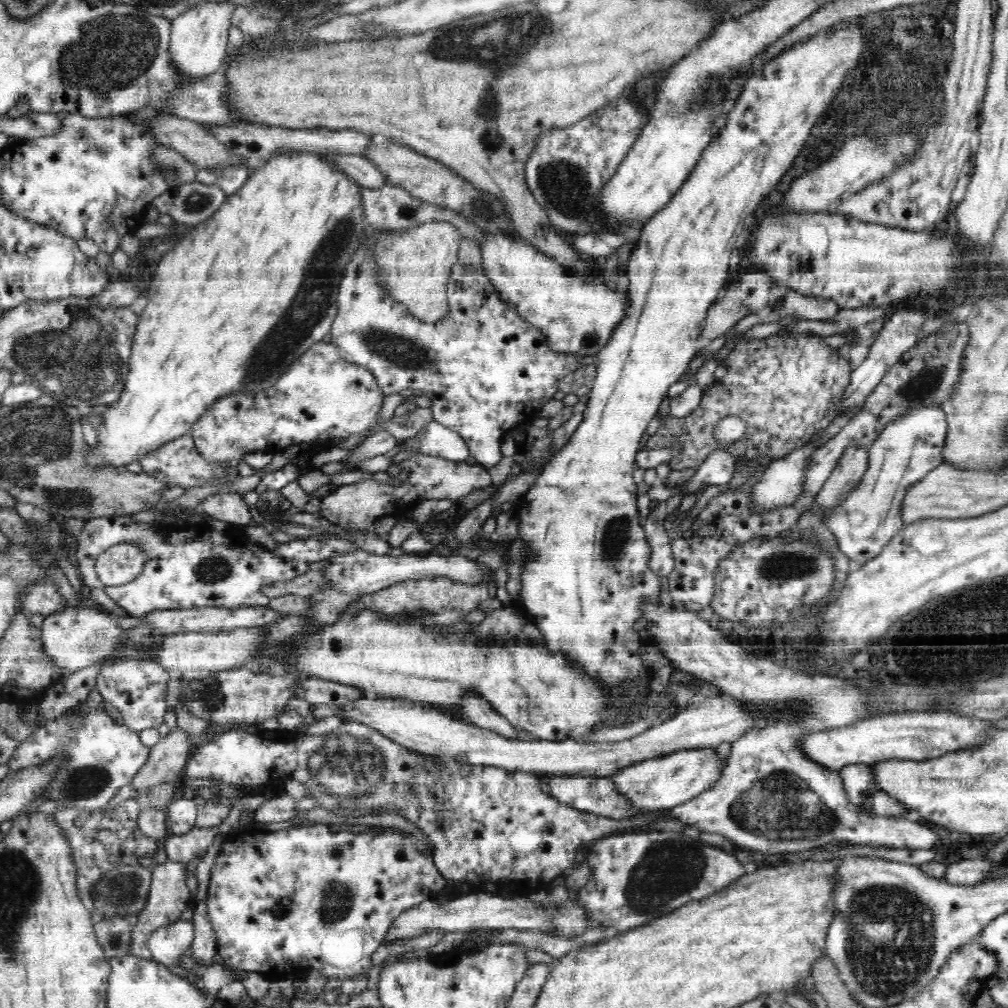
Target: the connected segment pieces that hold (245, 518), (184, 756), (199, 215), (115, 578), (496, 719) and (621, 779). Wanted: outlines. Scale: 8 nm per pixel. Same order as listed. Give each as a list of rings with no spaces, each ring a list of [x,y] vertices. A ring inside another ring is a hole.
[[[236,491],[209,496],[202,504],[203,512],[213,518],[244,529],[254,524],[248,505],[244,503],[242,495]]]
[[[174,728],[168,736],[160,737],[159,742],[151,748],[150,758],[145,762],[145,766],[135,775],[132,784],[144,792],[144,790],[152,790],[152,788],[160,784],[171,784],[178,780],[178,774],[184,770],[184,766],[188,766],[190,757],[192,757],[193,744],[189,740],[189,734],[182,728]]]
[[[198,181],[172,187],[160,194],[152,206],[168,215],[176,224],[192,227],[205,222],[226,200],[227,195],[216,185]]]
[[[133,539],[108,547],[97,558],[95,571],[106,586],[120,586],[134,581],[146,564],[142,547]]]
[[[467,695],[463,702],[465,702],[463,720],[476,725],[478,728],[490,730],[509,740],[518,740],[516,728],[506,718],[495,713],[486,701],[482,701],[476,695]]]
[[[690,748],[637,762],[619,770],[611,779],[615,792],[625,798],[638,813],[662,812],[710,790],[722,776],[724,766],[726,761],[720,759],[715,748]]]

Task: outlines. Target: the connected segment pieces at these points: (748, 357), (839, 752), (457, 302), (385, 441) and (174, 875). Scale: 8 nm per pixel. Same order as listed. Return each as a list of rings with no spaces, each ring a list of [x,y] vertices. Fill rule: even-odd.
[[[772,334],[762,340],[746,340],[740,342],[733,348],[732,352],[726,357],[726,366],[728,374],[719,382],[726,388],[728,394],[704,394],[701,403],[696,410],[693,410],[687,417],[671,418],[670,414],[661,420],[656,433],[646,440],[643,445],[645,449],[666,448],[674,442],[680,442],[681,451],[674,453],[670,462],[670,468],[673,470],[684,470],[684,468],[698,468],[700,462],[718,448],[714,440],[714,424],[718,424],[726,416],[737,416],[746,423],[746,434],[736,442],[728,445],[726,449],[736,456],[744,456],[748,462],[752,462],[752,474],[760,470],[756,458],[760,454],[770,454],[774,459],[781,459],[792,450],[804,447],[813,434],[825,426],[828,426],[832,419],[840,412],[842,400],[846,388],[851,381],[851,372],[849,360],[838,355],[835,348],[831,348],[824,342],[822,336],[818,334],[795,334],[793,336],[777,336]]]
[[[904,712],[888,713],[859,720],[852,726],[835,727],[835,730],[812,732],[803,737],[802,749],[806,756],[831,772],[840,772],[846,765],[867,765],[885,759],[933,759],[938,754],[958,751],[958,746],[974,742],[978,734],[986,734],[993,724],[968,715],[948,712]]]
[[[355,254],[348,262],[347,269],[339,286],[338,296],[338,312],[334,319],[333,329],[330,332],[331,340],[343,353],[342,356],[348,362],[355,365],[363,366],[367,372],[371,372],[376,377],[376,382],[380,389],[382,389],[382,396],[392,393],[400,392],[405,388],[418,388],[422,390],[424,395],[428,396],[430,406],[432,407],[433,420],[442,423],[444,426],[455,430],[465,441],[470,449],[471,456],[474,456],[476,462],[484,464],[486,469],[496,466],[502,458],[500,454],[500,442],[502,436],[506,432],[514,434],[520,429],[518,424],[530,425],[532,423],[532,416],[536,414],[536,410],[540,411],[540,406],[544,406],[546,402],[553,398],[554,394],[558,392],[561,387],[562,380],[569,380],[572,373],[578,368],[578,356],[571,356],[566,353],[555,353],[550,346],[546,344],[543,335],[537,329],[534,329],[524,318],[522,318],[515,310],[504,306],[502,299],[491,288],[490,281],[486,278],[486,273],[483,271],[482,265],[475,265],[459,268],[456,264],[453,267],[450,277],[450,290],[447,290],[449,297],[448,314],[444,315],[438,322],[426,323],[418,322],[418,318],[412,316],[412,313],[406,314],[406,310],[402,310],[402,306],[398,306],[398,302],[390,302],[390,298],[386,298],[386,294],[382,294],[382,290],[378,290],[378,286],[374,286],[374,270],[370,270],[370,258],[366,258],[366,254]]]
[[[376,430],[373,435],[367,436],[361,445],[346,458],[340,460],[343,461],[346,466],[345,468],[339,469],[339,471],[347,472],[356,470],[358,466],[356,463],[364,460],[364,458],[372,458],[378,456],[378,454],[386,454],[390,452],[394,446],[398,444],[398,440],[395,436],[392,436],[386,430]]]
[[[167,859],[163,864],[152,868],[151,885],[149,888],[149,900],[140,912],[140,917],[134,930],[132,930],[132,942],[130,952],[139,958],[153,961],[152,952],[147,947],[150,934],[159,926],[172,924],[180,919],[180,914],[185,908],[194,908],[196,901],[192,900],[188,887],[184,884],[186,880],[186,863],[176,863]]]

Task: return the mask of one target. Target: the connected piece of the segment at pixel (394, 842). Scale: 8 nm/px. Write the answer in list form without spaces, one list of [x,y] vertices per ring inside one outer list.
[[[316,823],[283,831],[246,831],[225,839],[211,869],[206,900],[217,953],[225,964],[206,969],[200,977],[202,992],[216,996],[222,986],[236,980],[229,975],[236,970],[268,972],[298,964],[318,970],[335,984],[366,979],[373,966],[373,952],[396,918],[422,901],[434,900],[446,886],[446,879],[433,861],[433,851],[416,837],[395,828],[374,830],[364,832]]]

